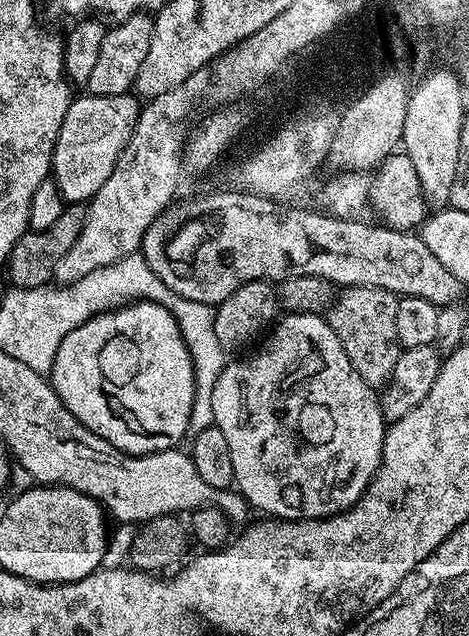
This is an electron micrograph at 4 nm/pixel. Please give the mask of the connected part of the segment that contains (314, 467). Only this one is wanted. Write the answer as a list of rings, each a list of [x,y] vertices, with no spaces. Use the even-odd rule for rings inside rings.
[[[293,312],[284,317],[286,317],[284,321],[281,319],[267,333],[268,341],[249,360],[234,361],[233,359],[225,365],[214,384],[214,427],[222,430],[230,446],[230,458],[234,462],[235,487],[255,511],[257,508],[260,514],[267,514],[277,520],[324,520],[328,516],[336,516],[339,512],[348,511],[356,505],[358,498],[362,498],[362,494],[367,490],[368,483],[371,482],[372,476],[380,465],[386,421],[380,409],[377,389],[367,384],[357,372],[352,370],[350,358],[346,358],[346,350],[342,350],[342,342],[338,342],[338,334],[334,334],[332,325],[327,319],[314,312]]]

